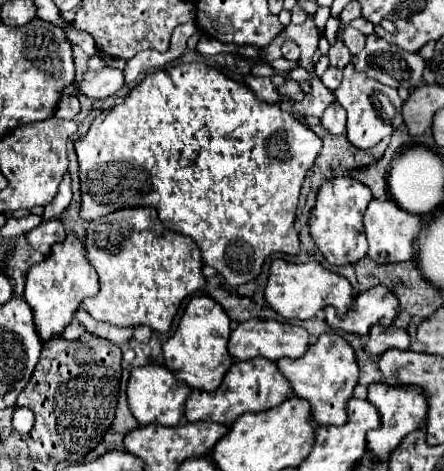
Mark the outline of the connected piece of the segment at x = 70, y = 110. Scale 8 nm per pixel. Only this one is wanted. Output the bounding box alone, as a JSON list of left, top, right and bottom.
[55,96,81,118]

